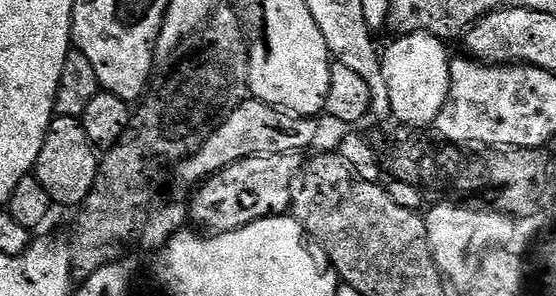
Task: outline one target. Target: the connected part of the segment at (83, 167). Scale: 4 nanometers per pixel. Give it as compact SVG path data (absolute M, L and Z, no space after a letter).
M58 115L48 125L48 133L44 137L44 145L40 149L40 157L36 161L32 174L44 185L51 204L62 207L81 208L88 193L92 193L92 185L96 181L99 152L94 152L96 143L89 139L81 118L73 119Z

